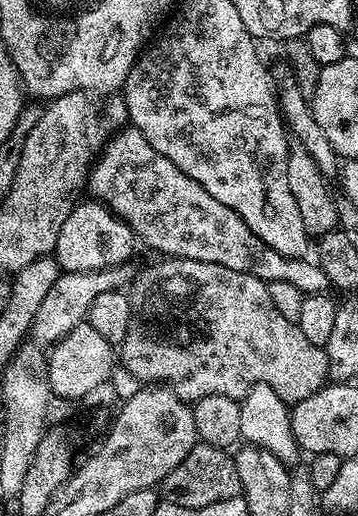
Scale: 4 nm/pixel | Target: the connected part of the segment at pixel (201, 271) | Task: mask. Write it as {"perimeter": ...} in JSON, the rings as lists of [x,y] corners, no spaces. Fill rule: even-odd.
{"perimeter":[[[169,257],[157,261],[160,261],[157,265],[152,265],[149,269],[142,270],[137,277],[135,274],[131,278],[130,286],[132,285],[132,289],[130,288],[128,298],[130,299],[132,318],[126,339],[118,346],[119,364],[124,366],[126,371],[130,371],[131,375],[136,376],[141,383],[155,383],[157,386],[167,387],[178,399],[189,403],[194,403],[206,395],[224,395],[241,399],[256,384],[268,384],[284,402],[295,403],[314,395],[329,380],[326,351],[323,347],[310,343],[310,339],[306,339],[306,335],[302,335],[302,331],[296,326],[296,323],[290,322],[274,307],[265,282],[249,273],[230,271],[230,267],[222,267],[218,263],[202,263],[181,257]]]}

